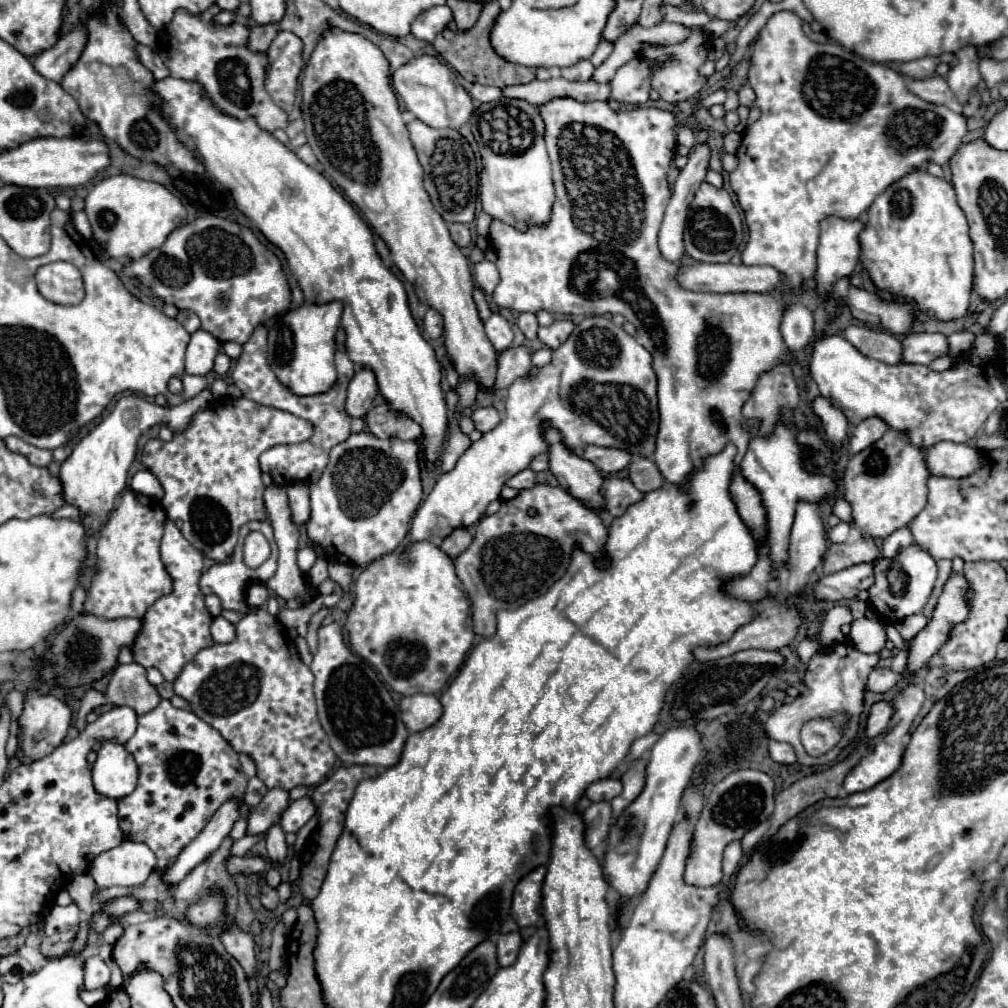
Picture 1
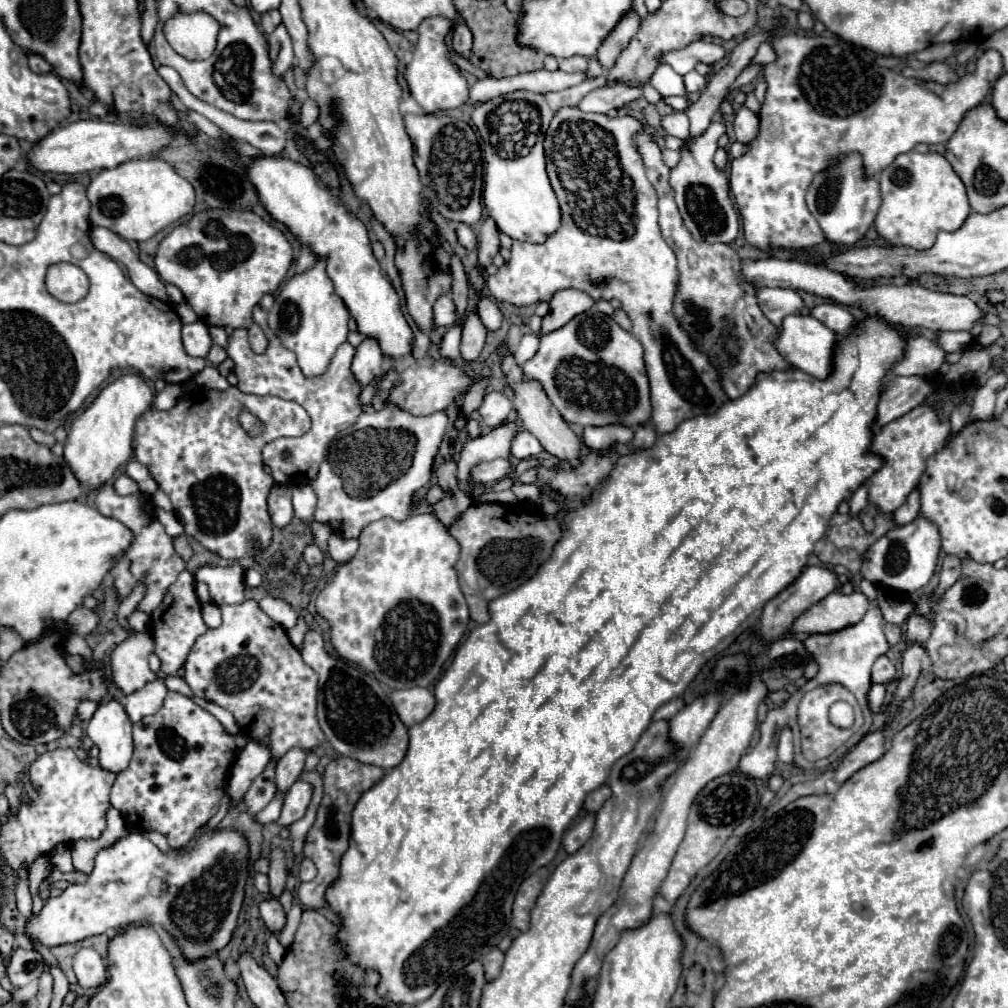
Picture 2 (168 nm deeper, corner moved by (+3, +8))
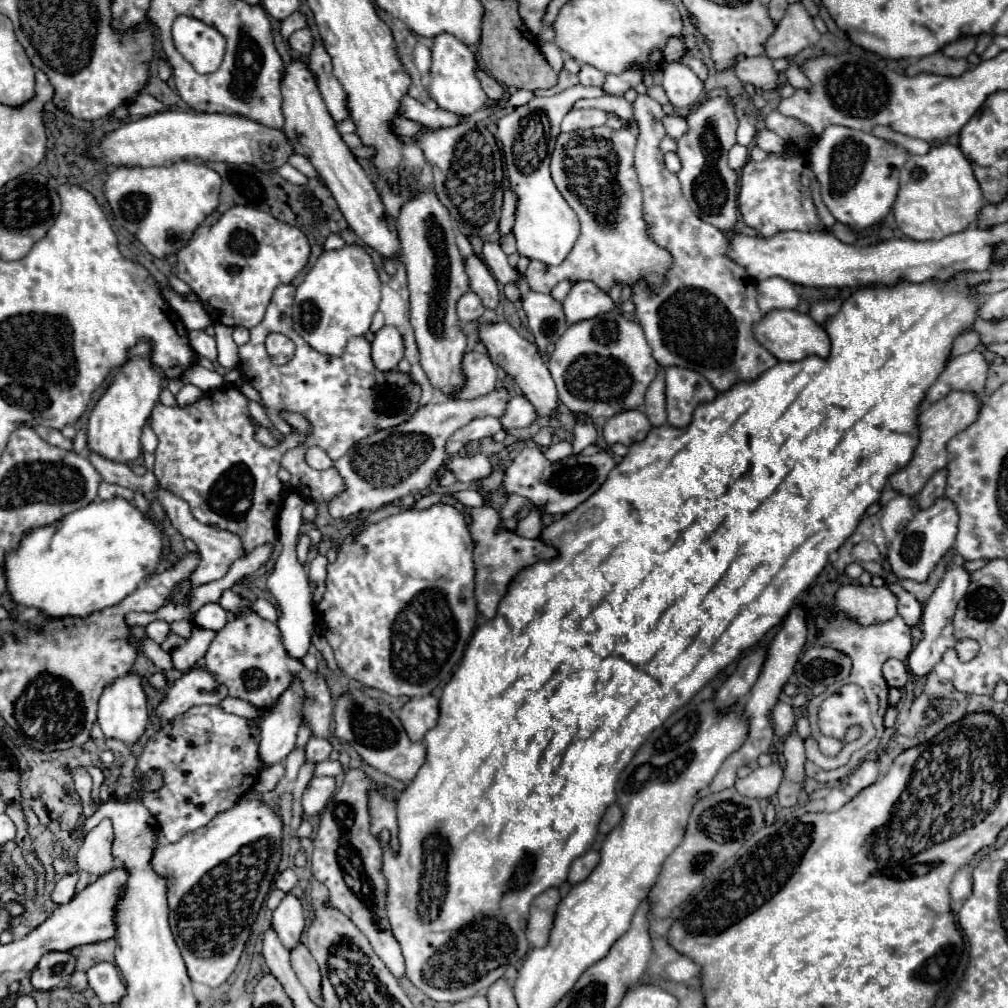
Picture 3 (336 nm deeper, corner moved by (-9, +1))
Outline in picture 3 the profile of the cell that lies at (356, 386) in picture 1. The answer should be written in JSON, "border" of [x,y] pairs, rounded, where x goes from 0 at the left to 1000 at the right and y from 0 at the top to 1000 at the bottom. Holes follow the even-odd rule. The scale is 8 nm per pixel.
{"border":[[[380,323],[370,337],[370,359],[376,367],[392,367],[400,355],[400,335],[392,323]]]}

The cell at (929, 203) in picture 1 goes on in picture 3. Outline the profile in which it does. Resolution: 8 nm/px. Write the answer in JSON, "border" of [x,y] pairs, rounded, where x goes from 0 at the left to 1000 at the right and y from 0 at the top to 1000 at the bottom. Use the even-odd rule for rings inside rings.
{"border":[[[936,141],[936,143],[926,143],[922,147],[922,151],[916,153],[916,155],[910,155],[910,153],[902,155],[898,165],[894,167],[894,187],[892,187],[892,192],[890,192],[888,202],[886,202],[886,212],[888,212],[892,228],[900,236],[906,236],[906,238],[934,238],[936,234],[953,230],[959,224],[963,224],[969,218],[971,206],[975,202],[977,202],[977,196],[975,196],[975,190],[971,187],[971,181],[965,175],[963,161],[955,155],[951,145]]]}

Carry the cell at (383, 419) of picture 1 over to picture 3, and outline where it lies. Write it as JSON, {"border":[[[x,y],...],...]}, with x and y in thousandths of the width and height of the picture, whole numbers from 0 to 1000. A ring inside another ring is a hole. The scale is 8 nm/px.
{"border":[[[463,349],[459,355],[459,371],[463,375],[461,383],[449,395],[469,397],[493,385],[493,365],[483,351]]]}

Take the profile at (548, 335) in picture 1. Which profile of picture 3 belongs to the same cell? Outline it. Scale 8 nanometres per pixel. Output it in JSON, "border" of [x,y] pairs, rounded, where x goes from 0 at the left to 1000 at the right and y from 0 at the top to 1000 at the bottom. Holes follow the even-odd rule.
{"border":[[[576,278],[566,286],[563,296],[559,298],[559,308],[561,308],[563,319],[570,321],[608,308],[608,298],[602,290],[590,284],[590,280]]]}

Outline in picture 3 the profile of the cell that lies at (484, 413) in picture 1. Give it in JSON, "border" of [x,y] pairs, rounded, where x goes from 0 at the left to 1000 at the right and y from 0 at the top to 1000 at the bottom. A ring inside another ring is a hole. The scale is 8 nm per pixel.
{"border":[[[511,393],[505,397],[501,413],[497,415],[499,425],[521,425],[533,415],[531,403],[521,393]]]}

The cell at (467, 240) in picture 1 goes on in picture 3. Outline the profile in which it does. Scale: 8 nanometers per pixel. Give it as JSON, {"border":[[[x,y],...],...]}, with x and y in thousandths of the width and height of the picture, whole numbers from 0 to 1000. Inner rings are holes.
{"border":[[[481,240],[481,244],[479,244],[479,258],[481,258],[481,262],[485,264],[485,268],[487,268],[487,272],[491,274],[493,280],[505,282],[505,280],[511,280],[511,278],[515,276],[513,266],[505,264],[503,254],[501,254],[499,248],[495,246],[495,242]]]}

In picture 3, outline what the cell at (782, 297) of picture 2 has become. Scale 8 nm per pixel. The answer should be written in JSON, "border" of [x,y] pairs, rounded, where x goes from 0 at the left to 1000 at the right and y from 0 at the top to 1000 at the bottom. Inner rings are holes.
{"border":[[[761,276],[749,282],[751,294],[753,294],[753,306],[757,310],[763,310],[767,306],[791,306],[793,294],[787,288],[787,282],[777,276]]]}

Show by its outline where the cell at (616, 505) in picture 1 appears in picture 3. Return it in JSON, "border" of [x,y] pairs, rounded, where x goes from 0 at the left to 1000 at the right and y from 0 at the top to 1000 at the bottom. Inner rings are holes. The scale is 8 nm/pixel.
{"border":[[[592,440],[580,444],[574,450],[566,450],[557,458],[545,458],[535,442],[521,442],[503,462],[499,472],[501,490],[515,490],[523,494],[539,510],[564,510],[574,500],[578,500],[610,464],[608,452],[594,444]]]}

